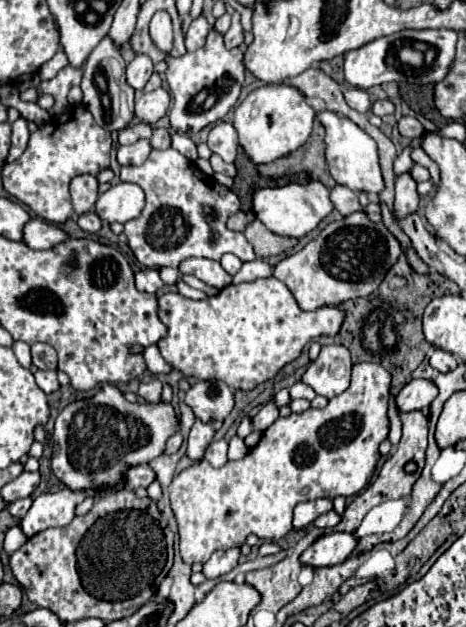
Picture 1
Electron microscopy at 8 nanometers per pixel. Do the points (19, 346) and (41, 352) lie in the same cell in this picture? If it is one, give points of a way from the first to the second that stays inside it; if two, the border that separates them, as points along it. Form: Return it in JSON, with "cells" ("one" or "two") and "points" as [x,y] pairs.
{"cells":"two","points":[[31,346],[30,349],[32,365]]}

